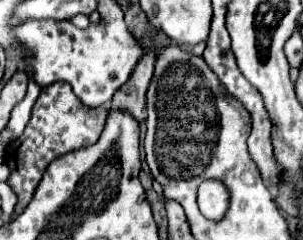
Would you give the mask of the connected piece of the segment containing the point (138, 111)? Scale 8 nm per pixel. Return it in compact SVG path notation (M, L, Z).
M149 49L141 59L141 65L137 65L137 69L133 71L133 77L129 77L129 81L121 85L121 89L115 93L111 101L111 109L127 111L133 115L137 123L143 123L147 117L145 113L147 87L153 79L153 69L155 69L155 51Z

